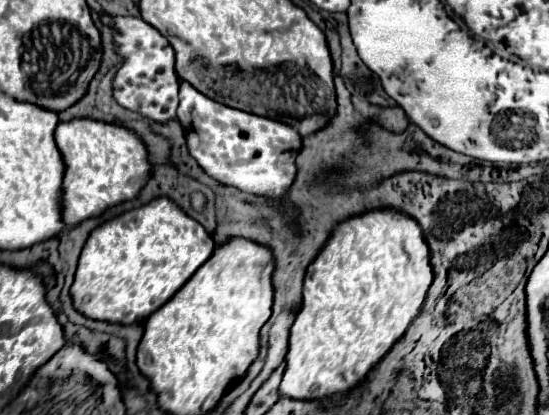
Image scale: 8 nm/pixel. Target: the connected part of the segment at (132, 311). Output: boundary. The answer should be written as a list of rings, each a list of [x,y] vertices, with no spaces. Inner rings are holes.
[[[157,197],[157,199],[149,201],[147,205],[137,207],[137,209],[131,209],[131,211],[125,211],[125,213],[121,213],[119,217],[109,219],[107,223],[103,223],[103,225],[99,225],[97,229],[91,231],[91,235],[89,235],[85,247],[83,247],[83,253],[81,253],[81,257],[79,257],[79,267],[77,267],[77,273],[75,273],[75,283],[73,283],[73,287],[71,287],[73,303],[77,305],[77,309],[81,309],[81,313],[85,313],[87,317],[99,319],[99,321],[113,321],[113,323],[121,323],[121,325],[137,323],[137,321],[141,321],[143,317],[147,319],[155,309],[159,309],[163,303],[167,303],[167,301],[189,281],[189,277],[211,257],[213,249],[215,249],[215,241],[211,239],[211,235],[209,235],[195,219],[191,219],[189,215],[185,215],[183,209],[181,209],[177,203],[173,203],[171,199],[167,199],[167,197]]]

